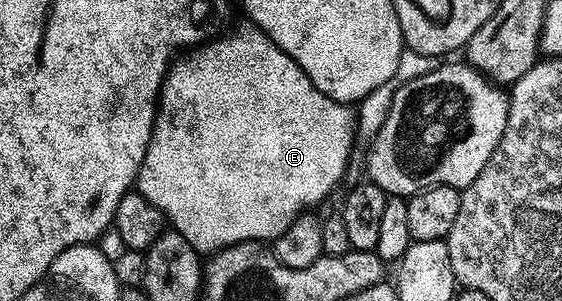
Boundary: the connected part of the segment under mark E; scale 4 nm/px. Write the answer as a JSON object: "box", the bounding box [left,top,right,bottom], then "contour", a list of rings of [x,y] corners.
{"box":[135,23,355,255],"contour":[[[244,23],[238,29],[233,29],[230,33],[225,33],[221,38],[218,36],[216,39],[210,39],[196,47],[190,48],[188,51],[182,52],[180,56],[176,58],[170,64],[169,72],[165,75],[165,82],[161,84],[161,95],[157,102],[157,116],[153,119],[153,134],[149,140],[149,146],[147,147],[147,155],[143,155],[143,163],[139,167],[137,172],[137,180],[135,182],[135,189],[138,193],[146,198],[151,204],[157,208],[160,216],[165,221],[169,220],[168,224],[172,228],[177,230],[179,235],[183,235],[183,239],[187,239],[187,243],[191,243],[193,250],[198,255],[212,255],[217,252],[218,249],[225,249],[228,245],[234,245],[240,241],[260,241],[262,243],[272,243],[277,240],[278,237],[283,235],[283,231],[287,231],[287,227],[291,227],[291,223],[308,207],[317,207],[325,200],[330,191],[337,186],[340,186],[341,179],[344,175],[345,168],[348,165],[348,159],[351,155],[351,151],[354,147],[354,134],[355,134],[355,113],[348,104],[341,104],[328,98],[327,95],[319,91],[319,87],[315,87],[315,83],[311,83],[311,79],[307,79],[307,71],[303,71],[303,67],[299,67],[299,63],[295,63],[295,59],[291,59],[291,55],[287,55],[282,51],[269,36],[258,29],[256,25],[252,23]]]}

